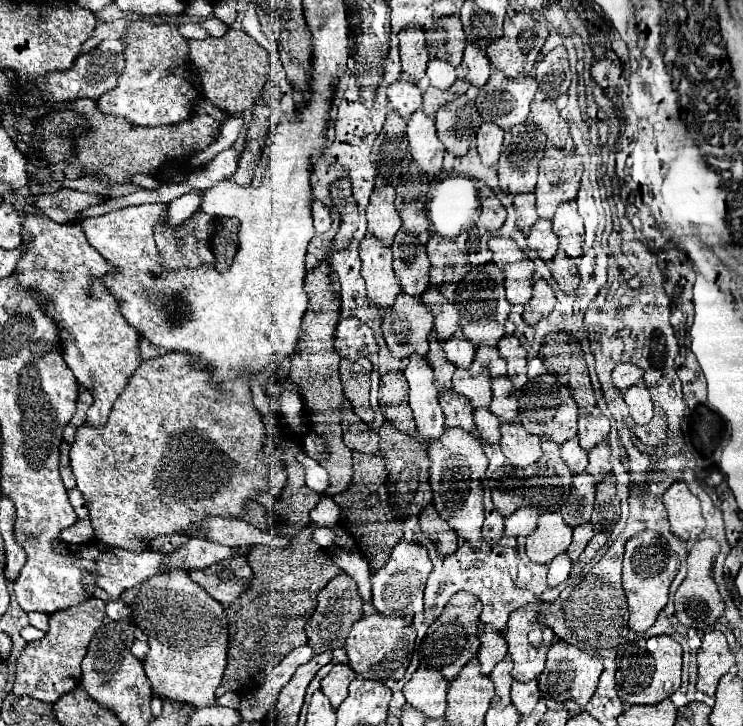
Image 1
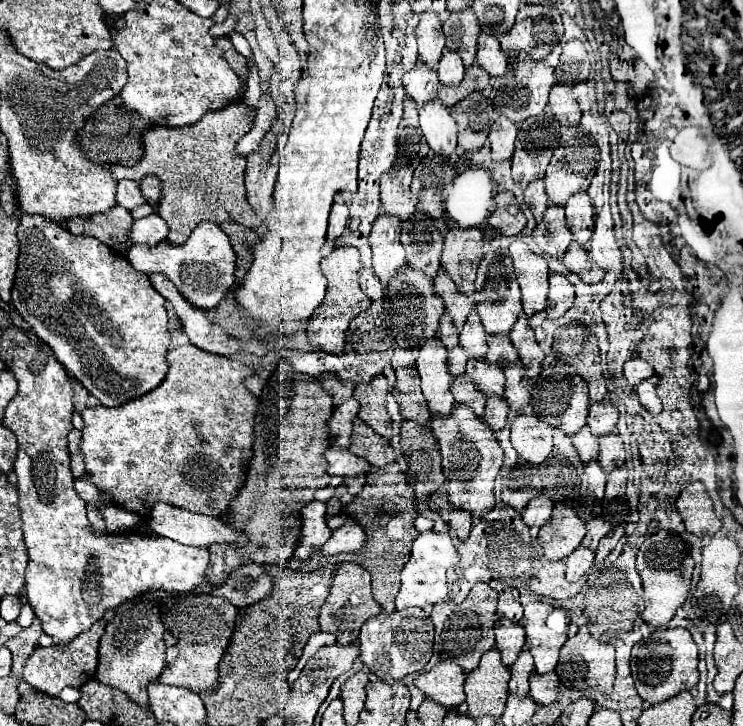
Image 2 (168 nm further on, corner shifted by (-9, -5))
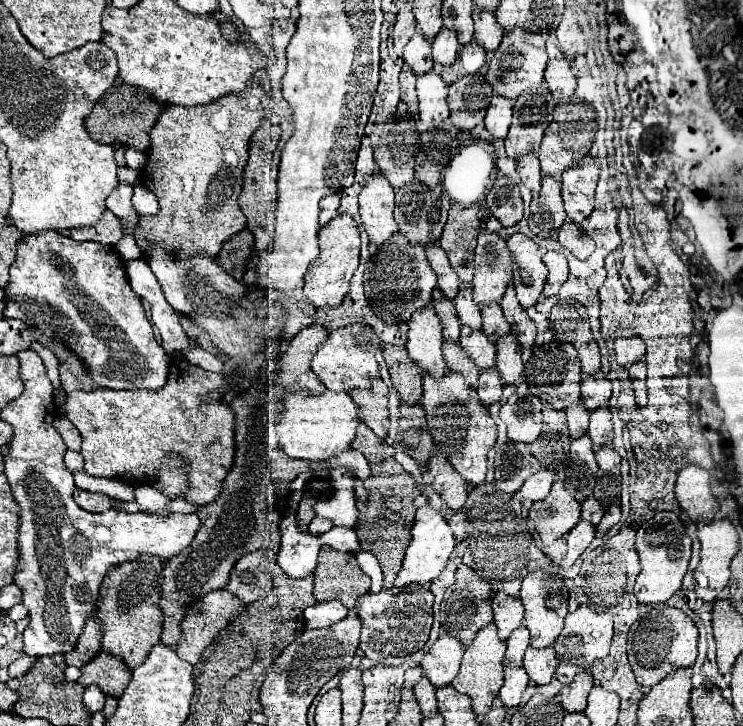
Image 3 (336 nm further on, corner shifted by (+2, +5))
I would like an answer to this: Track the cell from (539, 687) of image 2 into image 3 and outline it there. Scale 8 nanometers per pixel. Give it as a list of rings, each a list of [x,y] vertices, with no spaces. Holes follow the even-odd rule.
[[[528,648],[524,654],[524,670],[528,672],[530,682],[536,686],[548,684],[556,666],[558,666],[558,660],[552,648],[544,648],[544,650]]]

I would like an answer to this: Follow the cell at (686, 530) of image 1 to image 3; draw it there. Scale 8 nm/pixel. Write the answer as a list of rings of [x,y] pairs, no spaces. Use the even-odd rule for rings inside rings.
[[[684,466],[674,486],[676,500],[688,518],[696,524],[712,522],[718,512],[718,500],[710,492],[710,472],[698,466]]]

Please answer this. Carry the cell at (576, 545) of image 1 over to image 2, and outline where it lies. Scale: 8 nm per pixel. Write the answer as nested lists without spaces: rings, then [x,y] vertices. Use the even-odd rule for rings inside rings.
[[[593,518],[593,520],[589,520],[589,522],[587,522],[587,536],[583,538],[583,546],[595,550],[597,544],[599,544],[599,540],[601,540],[609,530],[611,530],[611,524],[605,522],[603,518]]]

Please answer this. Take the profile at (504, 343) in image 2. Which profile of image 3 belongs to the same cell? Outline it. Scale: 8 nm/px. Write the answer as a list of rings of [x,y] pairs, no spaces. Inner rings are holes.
[[[500,304],[482,306],[482,332],[492,342],[498,342],[500,338],[510,334],[510,326],[506,324],[506,320],[502,316]]]

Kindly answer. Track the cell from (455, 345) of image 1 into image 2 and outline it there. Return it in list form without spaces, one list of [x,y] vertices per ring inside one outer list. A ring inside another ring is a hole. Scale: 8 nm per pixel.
[[[475,308],[469,312],[467,322],[459,334],[459,344],[467,350],[469,356],[483,358],[487,354],[487,332],[481,326],[481,318],[475,314]]]

